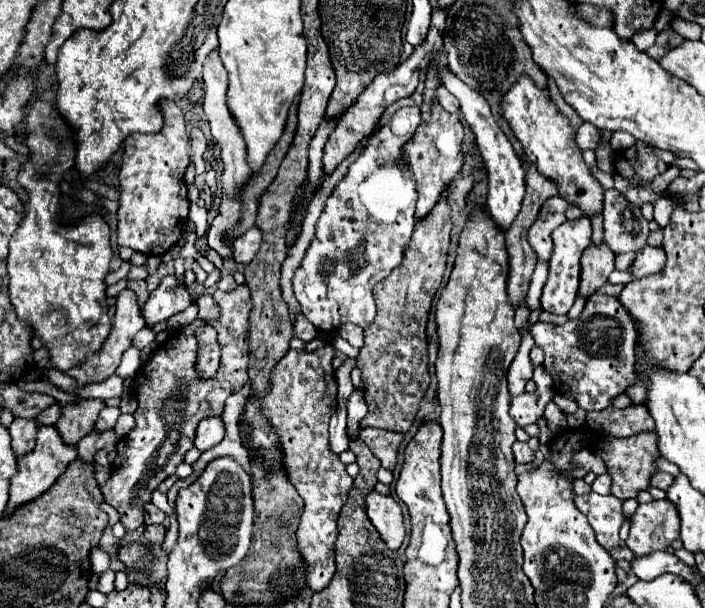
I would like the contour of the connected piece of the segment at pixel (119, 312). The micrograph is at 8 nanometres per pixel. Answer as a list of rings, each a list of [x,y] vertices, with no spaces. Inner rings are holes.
[[[126,288],[126,290],[122,290],[122,292],[118,294],[118,298],[116,298],[114,326],[112,326],[110,336],[108,336],[106,342],[102,344],[102,348],[100,348],[96,354],[92,354],[92,358],[88,358],[84,364],[78,364],[76,368],[70,368],[70,370],[64,372],[64,374],[68,374],[70,378],[74,378],[74,380],[78,382],[78,386],[86,386],[86,384],[94,384],[94,382],[104,382],[106,378],[110,378],[110,376],[116,372],[122,354],[130,348],[132,338],[134,338],[142,328],[144,328],[144,320],[142,320],[142,316],[140,316],[140,308],[138,308],[138,302],[136,302],[136,294]]]

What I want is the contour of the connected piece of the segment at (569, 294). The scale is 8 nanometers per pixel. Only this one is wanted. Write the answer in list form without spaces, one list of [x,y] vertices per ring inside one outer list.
[[[586,218],[568,220],[552,232],[554,250],[552,250],[552,258],[550,258],[550,274],[548,274],[548,282],[546,282],[546,286],[542,290],[542,298],[540,298],[542,308],[546,312],[566,314],[572,308],[572,304],[576,300],[578,284],[580,284],[580,256],[588,248],[590,236],[592,236],[592,228],[590,228],[590,220],[586,220]]]

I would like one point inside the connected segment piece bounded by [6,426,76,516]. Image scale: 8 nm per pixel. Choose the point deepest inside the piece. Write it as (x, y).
(38, 470)

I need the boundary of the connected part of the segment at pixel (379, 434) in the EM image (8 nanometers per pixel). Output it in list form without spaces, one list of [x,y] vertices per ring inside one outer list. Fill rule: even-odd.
[[[360,428],[360,438],[372,450],[372,454],[382,462],[382,468],[392,470],[396,466],[398,446],[402,442],[400,432],[388,432],[378,428]]]

